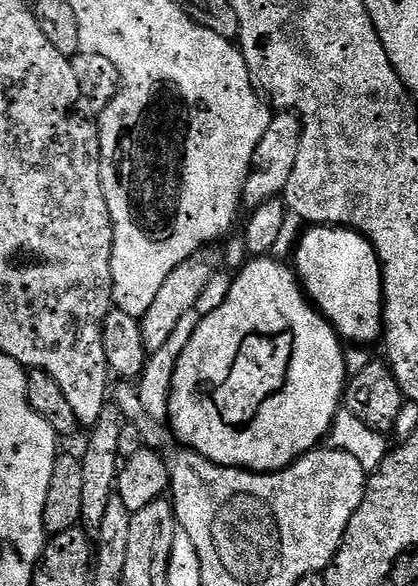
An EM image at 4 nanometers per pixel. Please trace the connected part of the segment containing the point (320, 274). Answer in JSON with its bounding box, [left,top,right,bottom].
[296,225,384,343]

